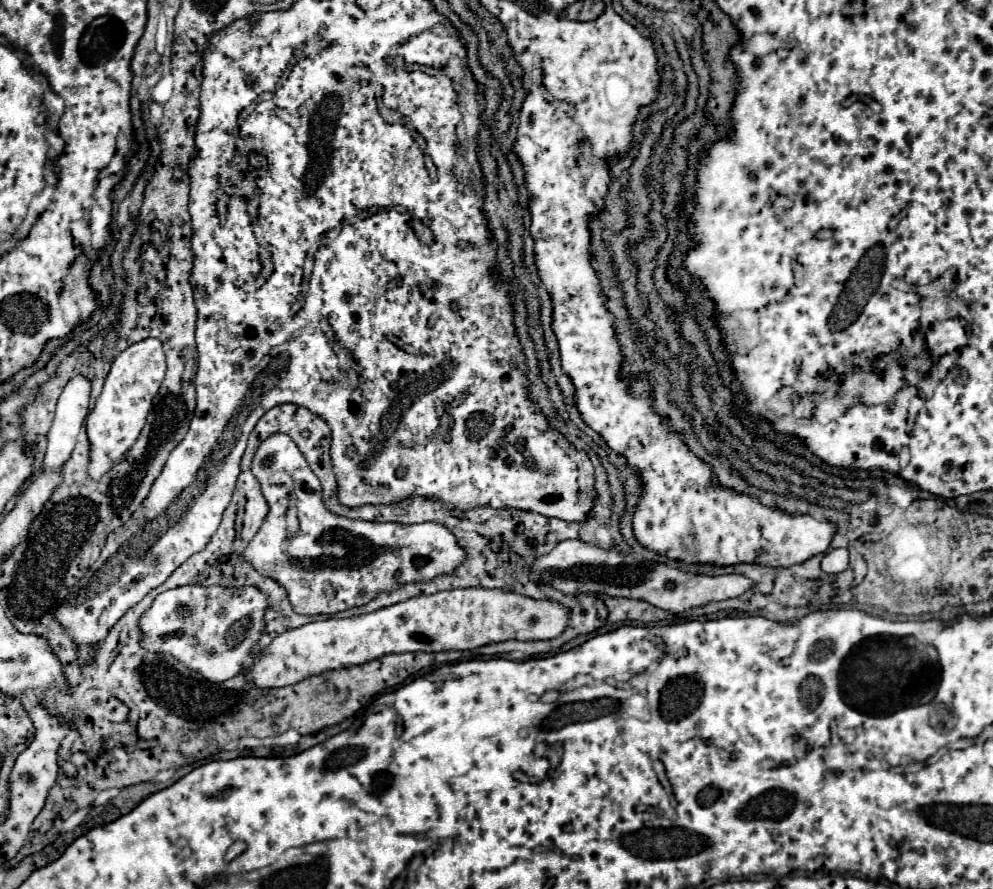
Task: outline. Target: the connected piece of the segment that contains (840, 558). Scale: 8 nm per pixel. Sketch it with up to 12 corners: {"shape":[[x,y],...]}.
{"shape":[[832,550],[822,558],[826,574],[840,574],[848,568],[848,550]]}

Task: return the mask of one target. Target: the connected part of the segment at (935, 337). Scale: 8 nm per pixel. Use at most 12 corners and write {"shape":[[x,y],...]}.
{"shape":[[962,320],[934,324],[928,348],[938,358],[964,345],[968,328]]}

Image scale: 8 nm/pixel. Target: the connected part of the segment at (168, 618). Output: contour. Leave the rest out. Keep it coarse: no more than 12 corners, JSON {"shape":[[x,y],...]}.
{"shape":[[180,586],[142,616],[142,646],[210,682],[266,630],[256,586]]}

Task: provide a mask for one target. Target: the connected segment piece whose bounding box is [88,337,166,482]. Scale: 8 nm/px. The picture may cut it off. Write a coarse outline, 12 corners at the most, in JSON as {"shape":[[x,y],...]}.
{"shape":[[160,340],[111,364],[88,436],[98,482],[136,444],[166,373]]}

